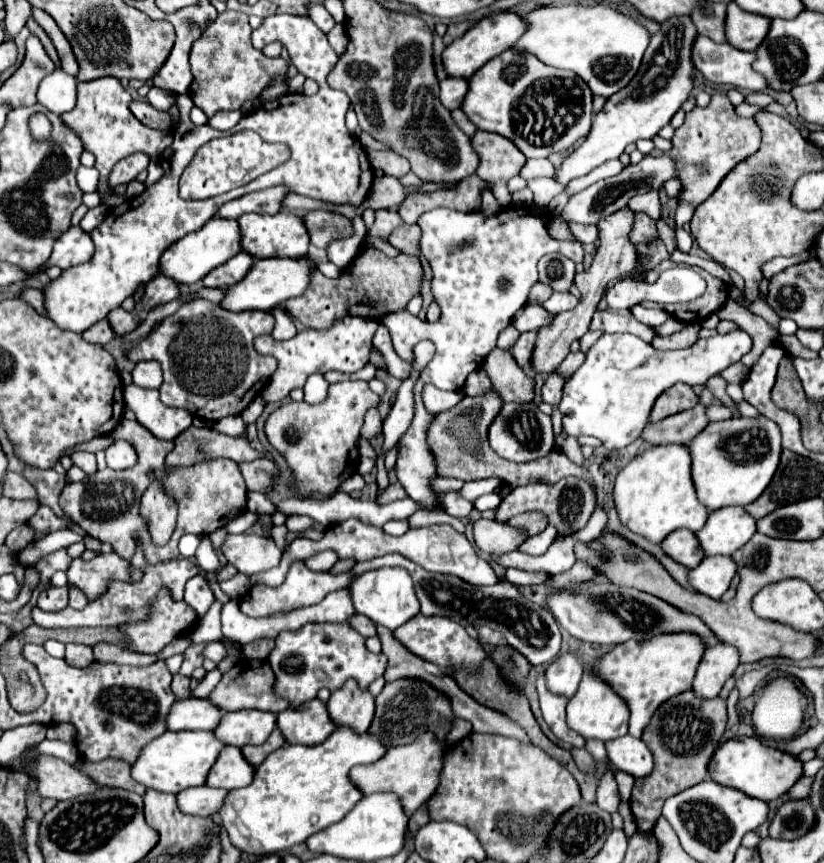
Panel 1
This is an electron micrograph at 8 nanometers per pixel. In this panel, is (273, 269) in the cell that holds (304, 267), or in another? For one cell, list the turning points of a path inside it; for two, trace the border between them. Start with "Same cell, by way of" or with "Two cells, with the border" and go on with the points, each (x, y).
Same cell, by way of (289, 272)

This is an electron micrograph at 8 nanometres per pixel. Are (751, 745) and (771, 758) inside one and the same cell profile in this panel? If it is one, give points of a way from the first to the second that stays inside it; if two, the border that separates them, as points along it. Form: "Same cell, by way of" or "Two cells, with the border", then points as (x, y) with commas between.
Same cell, by way of (761, 755)

